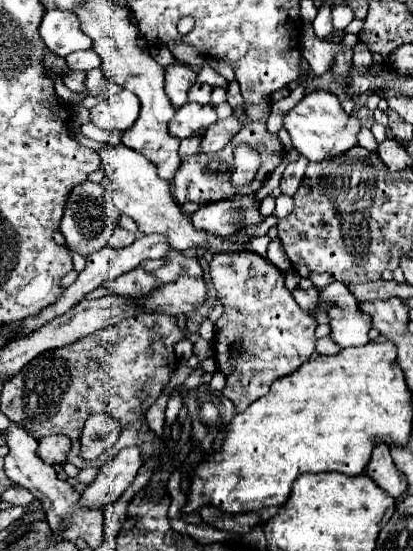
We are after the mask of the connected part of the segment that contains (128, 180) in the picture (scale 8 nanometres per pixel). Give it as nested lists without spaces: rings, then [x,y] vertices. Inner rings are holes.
[[[123,143],[119,145],[107,145],[99,151],[101,159],[103,159],[103,169],[105,169],[105,179],[101,181],[103,189],[105,189],[105,195],[107,199],[117,207],[117,211],[121,215],[127,215],[131,217],[139,231],[145,233],[145,235],[153,235],[153,233],[159,233],[163,237],[167,237],[169,245],[175,247],[175,249],[189,249],[189,247],[199,247],[199,245],[205,245],[205,243],[211,243],[211,251],[237,251],[237,249],[249,249],[249,251],[255,251],[259,255],[265,257],[267,253],[267,245],[271,241],[269,235],[261,235],[261,237],[255,237],[253,241],[245,243],[245,245],[229,245],[229,243],[221,243],[221,241],[215,241],[215,239],[209,239],[205,235],[205,231],[197,231],[191,221],[181,213],[179,205],[175,203],[175,197],[171,195],[171,185],[163,179],[157,177],[157,171],[155,171],[155,165],[149,161],[149,159],[143,159],[143,155],[139,155],[137,151],[131,151],[129,147],[123,147]]]

